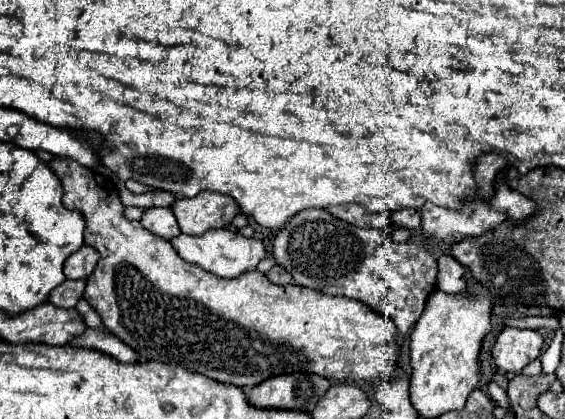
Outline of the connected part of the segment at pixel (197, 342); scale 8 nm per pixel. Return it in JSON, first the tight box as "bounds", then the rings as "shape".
{"bounds":[50,157,400,387],"shape":[[[56,157],[50,161],[52,171],[58,175],[58,179],[62,181],[64,187],[64,197],[62,203],[66,209],[70,211],[80,211],[86,219],[86,233],[84,233],[84,245],[88,247],[96,247],[96,251],[100,253],[98,265],[94,269],[94,273],[88,277],[86,281],[86,289],[84,289],[84,299],[98,311],[98,315],[102,317],[104,327],[114,333],[120,341],[124,341],[126,345],[130,345],[144,361],[160,361],[166,365],[180,365],[188,371],[198,371],[206,377],[212,377],[214,381],[220,383],[230,383],[236,387],[254,387],[262,381],[266,381],[272,375],[284,375],[284,373],[316,373],[316,375],[324,375],[328,379],[350,379],[350,381],[360,381],[360,379],[374,379],[374,377],[386,377],[390,373],[394,373],[394,369],[398,367],[398,357],[400,353],[396,351],[396,343],[394,343],[394,335],[396,335],[396,327],[382,315],[374,313],[374,309],[366,307],[360,301],[354,299],[346,299],[346,297],[330,297],[326,293],[320,291],[312,291],[308,287],[298,287],[298,285],[286,285],[286,287],[278,287],[272,285],[266,275],[262,275],[258,269],[252,269],[252,273],[244,273],[244,277],[234,277],[234,279],[220,279],[196,265],[190,265],[186,261],[180,259],[180,255],[176,253],[176,249],[172,247],[170,241],[164,241],[162,237],[156,237],[154,233],[148,233],[140,221],[128,221],[124,219],[124,207],[118,195],[118,189],[114,185],[112,179],[100,175],[98,171],[90,171],[88,167],[76,163],[76,161],[68,161],[64,157]]]}

